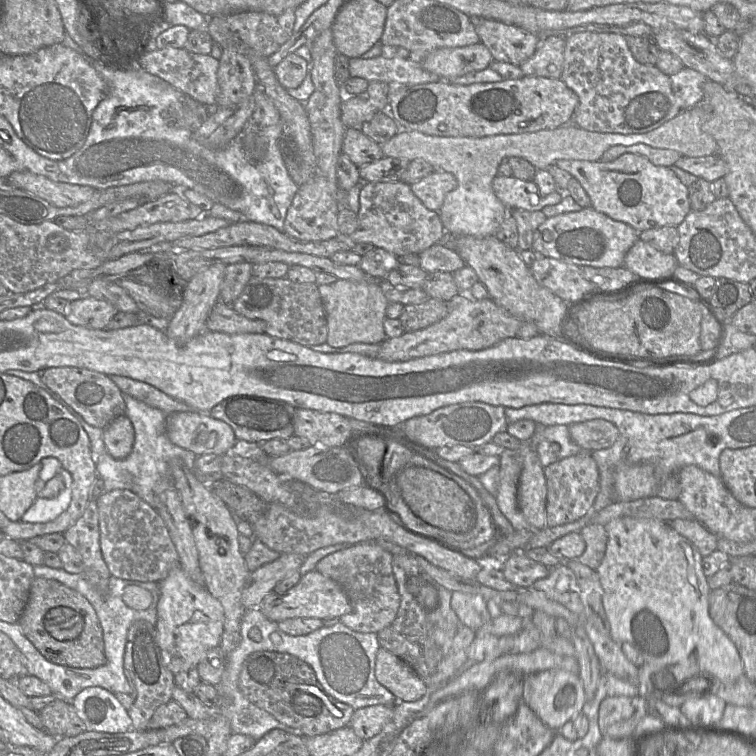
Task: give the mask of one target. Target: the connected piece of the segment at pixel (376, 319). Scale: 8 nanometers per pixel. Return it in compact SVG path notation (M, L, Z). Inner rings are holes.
M338 279L336 282L318 286L327 320L326 343L341 348L353 343L381 344L386 339L384 319L388 300L385 283L360 283Z

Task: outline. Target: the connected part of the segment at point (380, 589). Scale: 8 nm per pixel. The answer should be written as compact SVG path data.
M361 542L321 559L315 570L337 582L346 592L351 611L338 620L361 633L378 633L388 627L397 614L400 596L392 569L393 555L376 542Z

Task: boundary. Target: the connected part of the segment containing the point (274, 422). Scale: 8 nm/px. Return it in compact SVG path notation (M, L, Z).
M257 396L229 397L214 406L209 415L227 423L234 431L237 440L262 444L271 439L288 440L294 435L296 408L279 401Z

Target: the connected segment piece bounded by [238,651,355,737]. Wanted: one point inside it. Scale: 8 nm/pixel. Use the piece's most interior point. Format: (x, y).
(286, 687)

